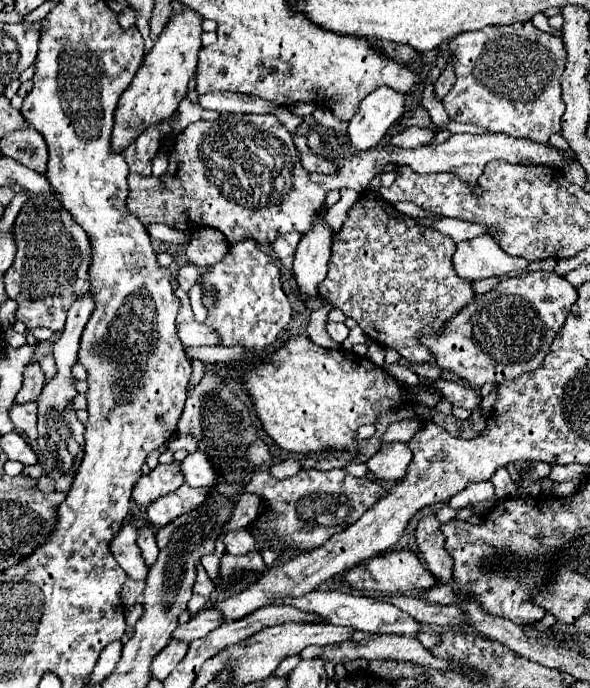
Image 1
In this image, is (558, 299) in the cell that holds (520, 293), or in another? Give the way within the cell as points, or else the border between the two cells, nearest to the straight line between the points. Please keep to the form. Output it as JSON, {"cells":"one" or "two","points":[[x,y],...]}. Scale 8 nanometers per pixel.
{"cells":"one","points":[[550,308]]}

